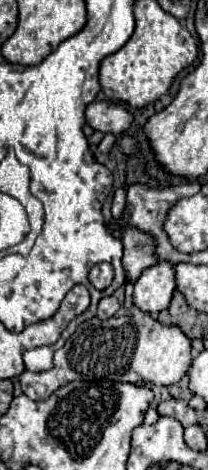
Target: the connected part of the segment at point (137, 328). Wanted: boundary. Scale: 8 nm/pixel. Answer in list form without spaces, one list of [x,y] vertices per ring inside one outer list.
[[[133,309],[133,313],[125,317],[109,317],[109,319],[87,319],[77,325],[75,333],[65,341],[61,349],[53,355],[53,367],[49,371],[23,371],[19,375],[23,393],[35,401],[47,399],[53,391],[59,387],[71,383],[71,381],[101,381],[101,379],[117,379],[125,383],[157,383],[157,385],[173,385],[179,383],[179,379],[187,373],[191,367],[191,341],[189,337],[173,325],[161,325],[157,319],[153,319],[149,313]]]

